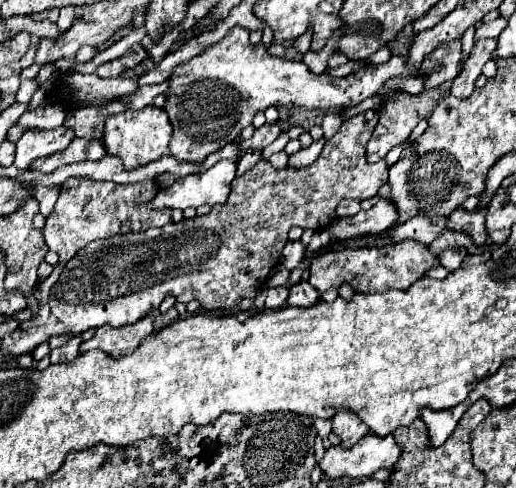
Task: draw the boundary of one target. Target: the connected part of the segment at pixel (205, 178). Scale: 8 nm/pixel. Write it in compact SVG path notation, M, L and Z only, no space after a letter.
M225 159L203 173L191 173L165 187L151 201L155 209L187 209L201 205L225 203L231 195L231 181L235 179L237 161Z

